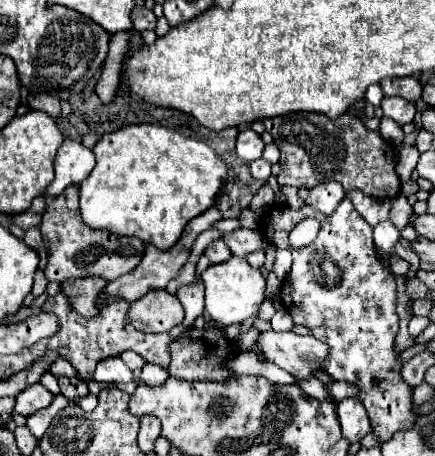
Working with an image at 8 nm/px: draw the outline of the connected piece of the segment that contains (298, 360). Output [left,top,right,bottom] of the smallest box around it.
[256,331,328,379]

